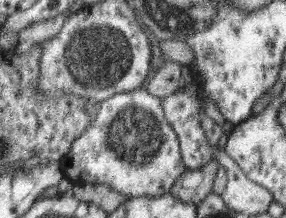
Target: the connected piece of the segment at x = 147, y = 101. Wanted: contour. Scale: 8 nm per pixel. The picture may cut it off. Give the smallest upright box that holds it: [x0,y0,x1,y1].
[60,88,186,199]

